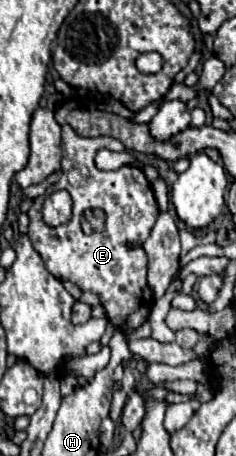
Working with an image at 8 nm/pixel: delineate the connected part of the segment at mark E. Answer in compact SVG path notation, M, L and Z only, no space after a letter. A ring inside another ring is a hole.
M68 124L62 126L62 142L66 142L66 156L72 154L74 164L86 164L90 170L90 178L84 186L70 186L66 174L56 182L54 190L68 190L72 196L72 220L64 224L64 228L52 228L42 230L42 202L46 200L46 194L38 196L32 207L28 210L30 226L28 226L28 238L34 246L34 250L42 256L46 270L56 276L58 280L70 280L80 290L92 290L100 296L108 320L118 326L120 330L132 330L132 326L140 326L150 314L150 308L154 304L152 290L146 284L146 254L142 250L144 240L148 238L158 206L152 192L152 184L144 176L142 170L136 166L120 166L114 172L102 172L94 166L94 154L100 148L122 152L124 144L116 138L82 138L78 136ZM90 208L100 208L106 214L106 222L102 230L94 230L86 234L80 226L82 214Z

